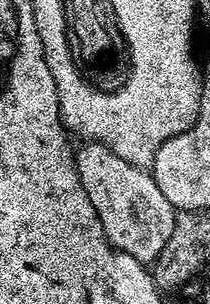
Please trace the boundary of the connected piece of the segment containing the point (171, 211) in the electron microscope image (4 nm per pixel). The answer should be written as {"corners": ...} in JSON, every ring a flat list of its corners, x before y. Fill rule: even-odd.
{"corners":[[89,141,81,146,85,147,78,146,75,151,77,171,81,175,83,189,87,189,87,197,91,197,91,205,95,205,107,241,117,251,135,257,140,263,152,264,159,257,159,253,163,253,163,245,167,245,167,237,171,237,171,229,175,229,177,211,171,205,171,201,163,197,159,185,155,185,152,174,146,168,136,167,123,161,123,157,119,157,101,143]]}

